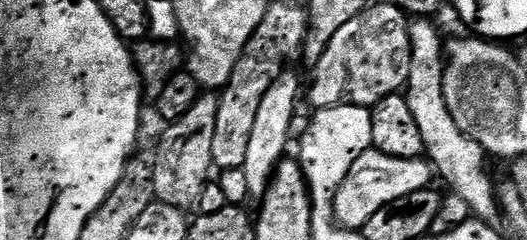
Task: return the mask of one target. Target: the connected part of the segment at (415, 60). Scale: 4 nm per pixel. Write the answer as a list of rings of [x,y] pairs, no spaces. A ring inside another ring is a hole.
[[[414,20],[410,22],[410,75],[408,76],[408,80],[406,81],[404,87],[404,96],[408,100],[408,108],[412,108],[412,117],[416,119],[416,124],[420,128],[420,136],[424,136],[424,148],[426,149],[425,157],[429,159],[432,163],[433,169],[435,171],[438,170],[442,173],[442,178],[447,182],[449,189],[453,191],[453,193],[460,195],[464,198],[465,203],[468,204],[468,208],[470,209],[471,215],[479,222],[488,222],[491,224],[497,223],[497,218],[499,221],[500,218],[500,203],[496,197],[496,182],[493,182],[490,179],[490,170],[486,167],[486,161],[488,161],[488,155],[486,149],[483,148],[480,144],[476,144],[476,140],[472,140],[468,137],[467,134],[462,132],[458,125],[456,124],[456,120],[452,120],[452,112],[448,110],[448,104],[444,98],[444,76],[446,75],[446,52],[444,49],[444,41],[442,42],[442,34],[437,30],[436,27],[433,26],[433,21],[430,20]]]

